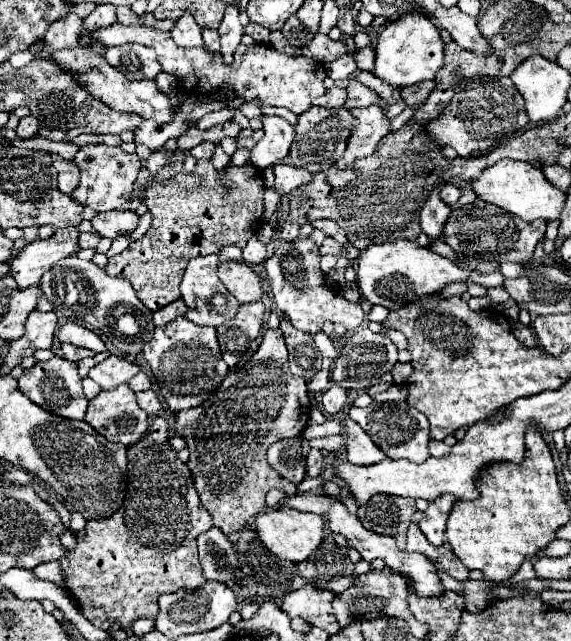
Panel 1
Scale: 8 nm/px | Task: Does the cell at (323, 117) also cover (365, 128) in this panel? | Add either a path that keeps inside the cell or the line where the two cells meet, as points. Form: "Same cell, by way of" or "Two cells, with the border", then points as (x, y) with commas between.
Two cells, with the border (336, 166), (338, 159), (344, 156), (349, 138), (352, 136), (353, 130), (356, 126), (356, 118), (352, 115), (351, 110)

